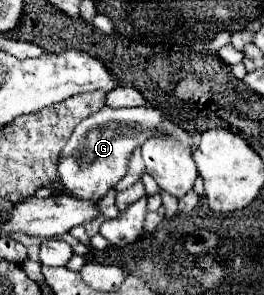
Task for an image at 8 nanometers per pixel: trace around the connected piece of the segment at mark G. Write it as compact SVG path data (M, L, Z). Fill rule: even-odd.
M101 108L93 116L85 118L81 124L77 124L73 136L65 144L61 156L59 156L59 182L65 186L67 194L73 194L77 198L101 198L111 190L125 174L127 164L133 152L145 144L153 134L157 134L157 128L161 122L169 120L169 116L159 108Z

